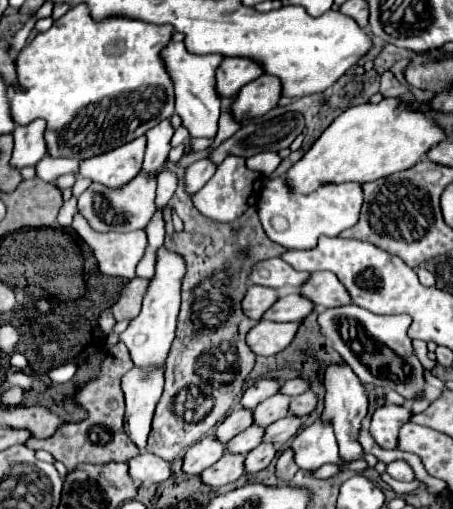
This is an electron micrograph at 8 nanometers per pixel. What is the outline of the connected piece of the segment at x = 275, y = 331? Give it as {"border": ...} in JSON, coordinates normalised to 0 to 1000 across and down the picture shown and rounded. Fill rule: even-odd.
{"border":[[[576,629],[567,633],[563,644],[550,648],[545,676],[567,699],[607,699],[647,672],[656,644],[660,644],[660,633],[616,637],[598,629]]]}

